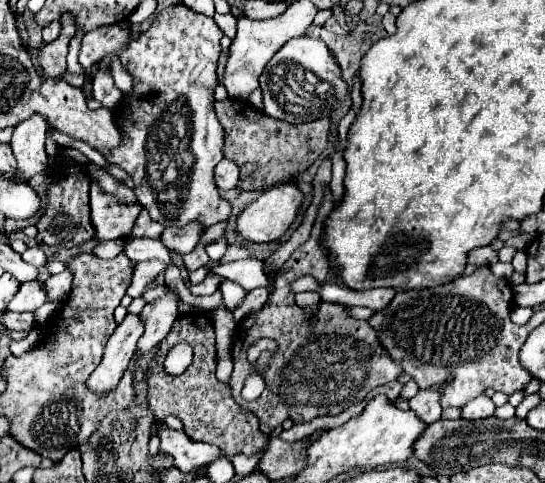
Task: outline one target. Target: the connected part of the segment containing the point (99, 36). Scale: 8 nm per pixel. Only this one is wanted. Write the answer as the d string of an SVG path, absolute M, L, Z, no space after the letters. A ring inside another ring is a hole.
M104 25L84 35L80 47L80 65L90 69L106 55L118 55L130 41L130 31L120 25Z

